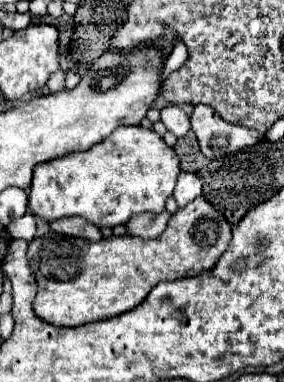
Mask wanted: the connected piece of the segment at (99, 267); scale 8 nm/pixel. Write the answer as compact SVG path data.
M203 196L189 202L189 206L177 210L171 216L165 232L155 240L113 236L101 240L101 244L95 244L89 240L79 240L79 238L69 238L69 236L59 236L55 232L49 232L41 238L33 238L27 248L29 268L37 280L37 296L33 302L33 310L43 322L53 326L67 326L67 328L119 316L135 308L137 304L141 304L147 292L159 282L197 276L205 270L211 270L217 264L219 256L227 250L229 242L231 242L229 222Z

